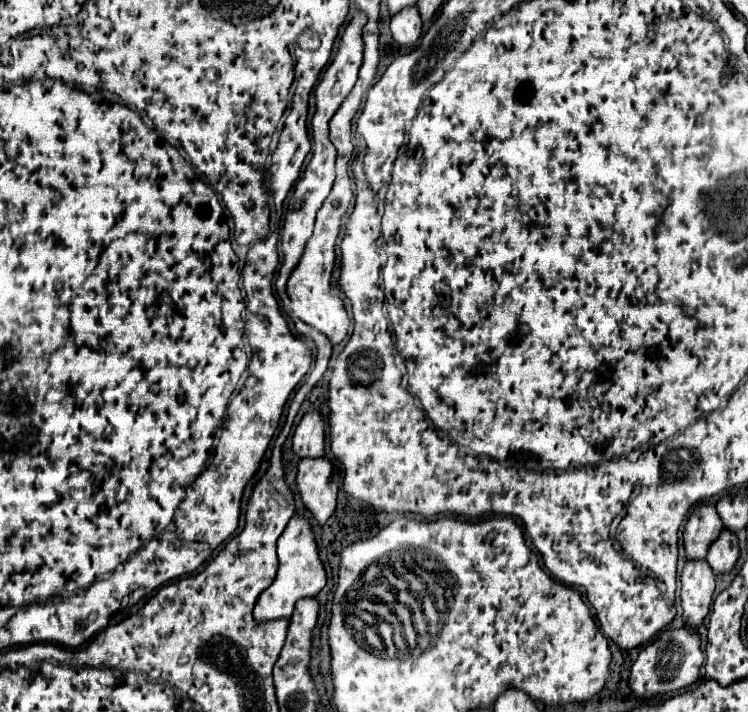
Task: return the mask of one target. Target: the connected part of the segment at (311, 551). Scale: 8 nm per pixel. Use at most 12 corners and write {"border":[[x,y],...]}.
{"border":[[294,514],[278,538],[278,574],[258,622],[290,618],[326,586],[310,522]]}

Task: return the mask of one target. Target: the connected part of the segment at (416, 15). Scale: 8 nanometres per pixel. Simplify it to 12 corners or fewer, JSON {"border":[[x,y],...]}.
{"border":[[404,8],[390,20],[398,44],[416,44],[422,34],[418,8]]}

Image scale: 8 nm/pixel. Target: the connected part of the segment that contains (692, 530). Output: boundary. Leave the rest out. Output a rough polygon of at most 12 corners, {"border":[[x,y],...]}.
{"border":[[698,504],[684,528],[688,560],[702,560],[724,528],[714,504]]}

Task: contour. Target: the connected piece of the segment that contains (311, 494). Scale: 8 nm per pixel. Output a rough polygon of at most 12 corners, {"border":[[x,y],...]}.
{"border":[[326,456],[298,462],[304,506],[322,526],[336,510],[338,474]]}

